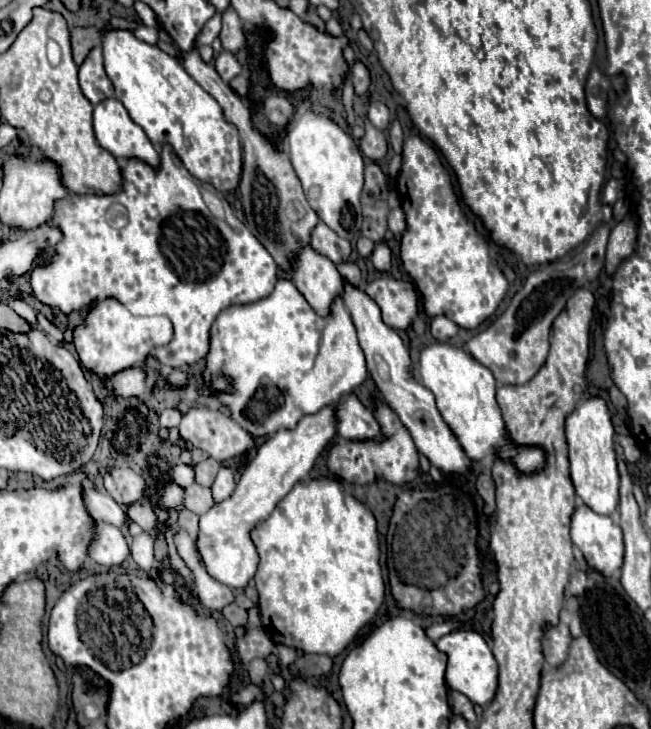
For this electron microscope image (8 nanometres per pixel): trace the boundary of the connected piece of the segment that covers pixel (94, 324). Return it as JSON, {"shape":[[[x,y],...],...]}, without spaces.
{"shape":[[[107,298],[89,310],[83,328],[77,328],[73,338],[79,360],[99,376],[111,376],[133,364],[143,364],[155,346],[163,346],[173,338],[173,326],[165,316],[133,316],[123,304]]]}

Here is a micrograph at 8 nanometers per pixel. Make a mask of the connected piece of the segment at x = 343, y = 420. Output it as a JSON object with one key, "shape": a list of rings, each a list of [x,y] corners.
{"shape":[[[349,396],[337,404],[337,434],[351,442],[385,440],[385,434],[381,432],[381,426],[371,408],[365,408],[355,396]]]}

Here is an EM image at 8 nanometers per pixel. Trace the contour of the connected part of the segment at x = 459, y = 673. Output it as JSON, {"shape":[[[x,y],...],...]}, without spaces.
{"shape":[[[461,629],[459,632],[445,634],[443,638],[439,638],[437,648],[449,656],[447,674],[445,674],[447,686],[451,690],[465,694],[473,704],[479,704],[479,706],[489,704],[497,690],[497,662],[491,654],[491,648],[483,640],[483,636],[477,634],[475,630]]]}

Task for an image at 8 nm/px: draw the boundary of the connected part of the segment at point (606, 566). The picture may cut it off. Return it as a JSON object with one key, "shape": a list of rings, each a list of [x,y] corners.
{"shape":[[[583,502],[571,516],[571,540],[581,548],[587,564],[605,576],[623,564],[623,530],[611,516],[589,510]]]}

